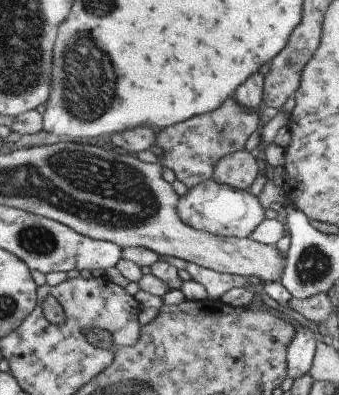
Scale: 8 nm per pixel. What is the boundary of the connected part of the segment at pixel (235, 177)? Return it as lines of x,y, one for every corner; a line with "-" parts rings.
253,147
246,151
235,151
222,158
217,163
213,178
234,189
248,190
254,187
254,179
263,174
262,163
258,163
258,151

